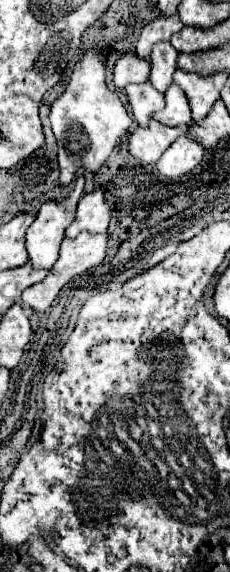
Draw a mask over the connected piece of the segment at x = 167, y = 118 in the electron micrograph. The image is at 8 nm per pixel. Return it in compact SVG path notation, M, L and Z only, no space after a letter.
M175 84L169 86L165 92L165 108L161 112L155 112L153 118L165 126L183 126L191 122L191 110L185 94L181 94L181 88Z

